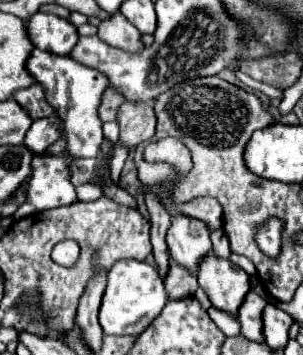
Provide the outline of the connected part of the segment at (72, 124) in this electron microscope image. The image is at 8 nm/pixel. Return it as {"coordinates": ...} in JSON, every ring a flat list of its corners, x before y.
{"coordinates":[[42,49,32,51,28,59,28,71,46,89,48,103,58,111,60,119,64,121,64,131,68,137,68,155,98,157,100,145,104,141,98,107,102,103,102,93,108,87,108,77,88,65,80,65,68,55,52,55]]}

